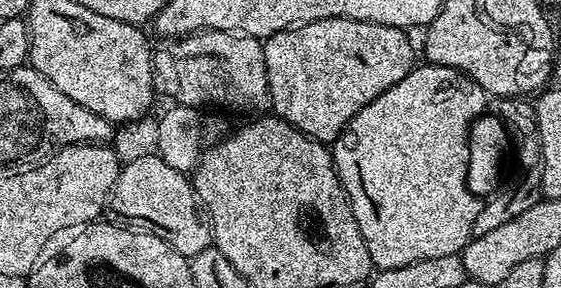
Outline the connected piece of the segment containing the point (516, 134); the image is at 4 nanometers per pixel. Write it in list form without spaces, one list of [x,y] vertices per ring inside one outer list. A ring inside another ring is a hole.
[[[497,96],[488,103],[487,110],[505,125],[512,145],[517,145],[517,158],[521,161],[521,166],[526,170],[526,174],[522,176],[521,183],[510,194],[494,193],[482,205],[479,216],[475,219],[475,228],[473,229],[475,238],[484,236],[487,232],[491,232],[503,224],[508,224],[510,220],[515,220],[515,216],[527,212],[527,208],[534,206],[542,197],[541,142],[537,139],[537,112],[534,103],[521,96]]]

